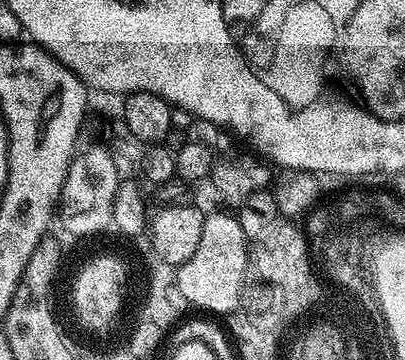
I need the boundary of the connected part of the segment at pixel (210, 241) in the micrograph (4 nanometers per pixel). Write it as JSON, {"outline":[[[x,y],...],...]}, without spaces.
{"outline":[[[214,211],[206,214],[197,251],[185,259],[185,263],[177,266],[180,270],[179,286],[183,286],[181,294],[185,295],[191,307],[204,309],[207,313],[231,314],[231,305],[235,305],[235,293],[243,294],[243,247],[248,242],[234,212]]]}

